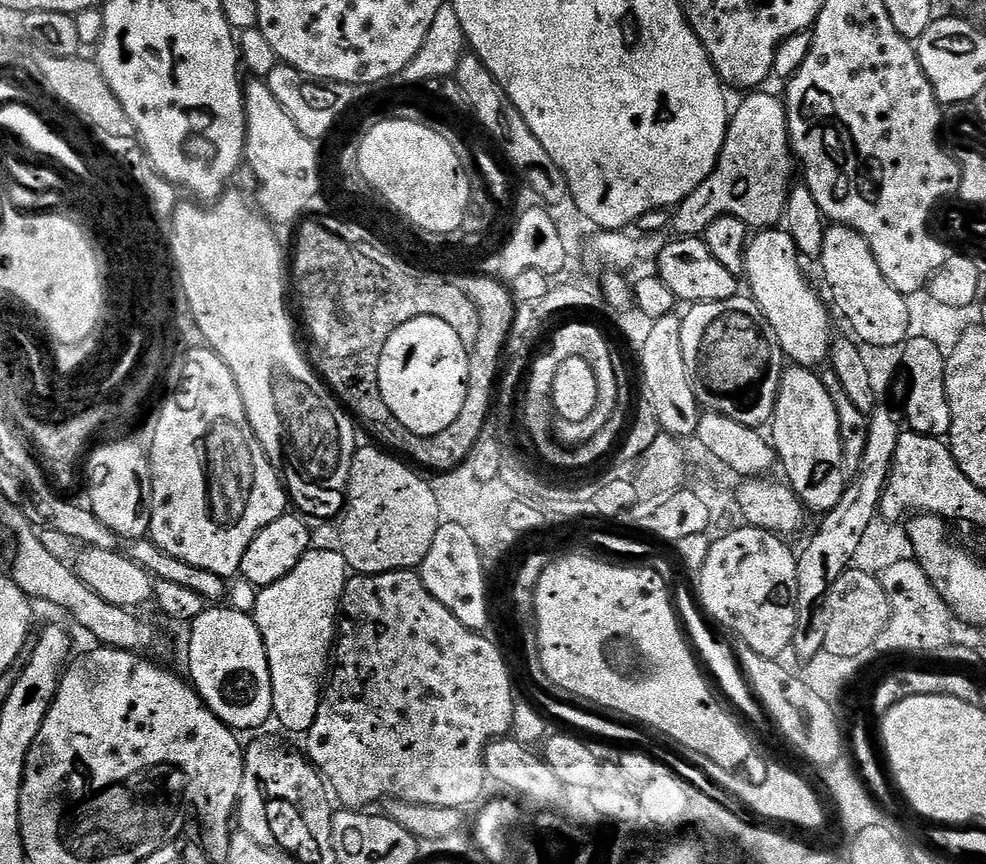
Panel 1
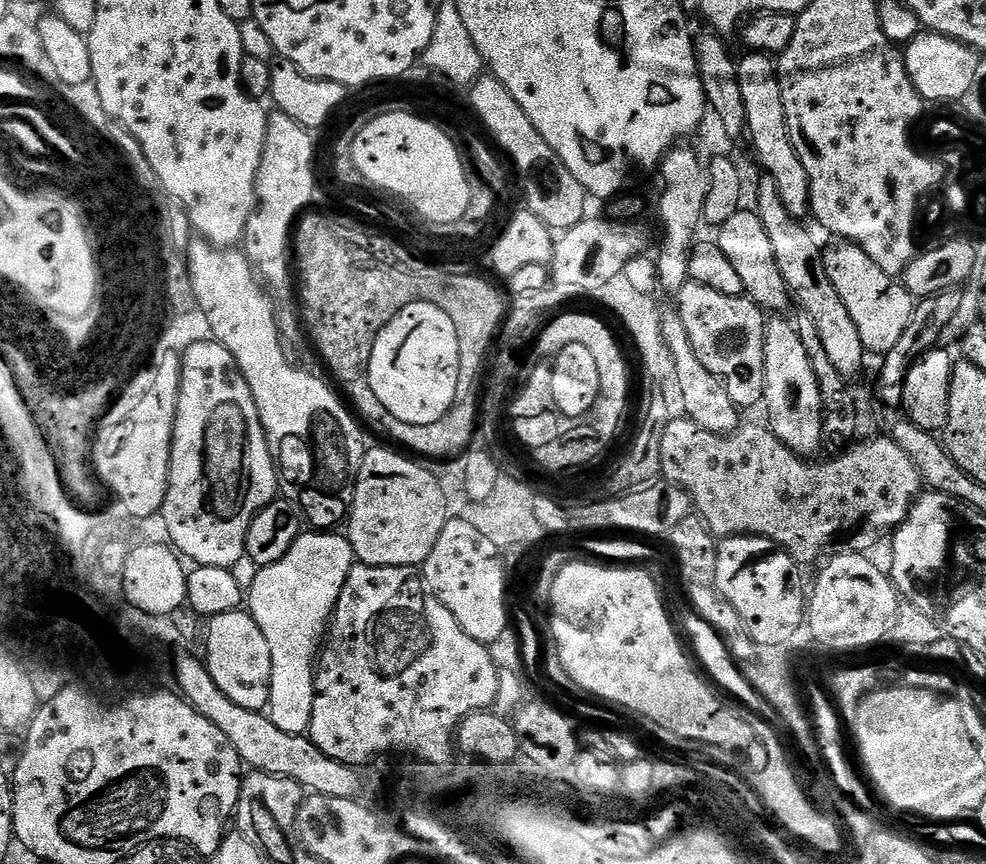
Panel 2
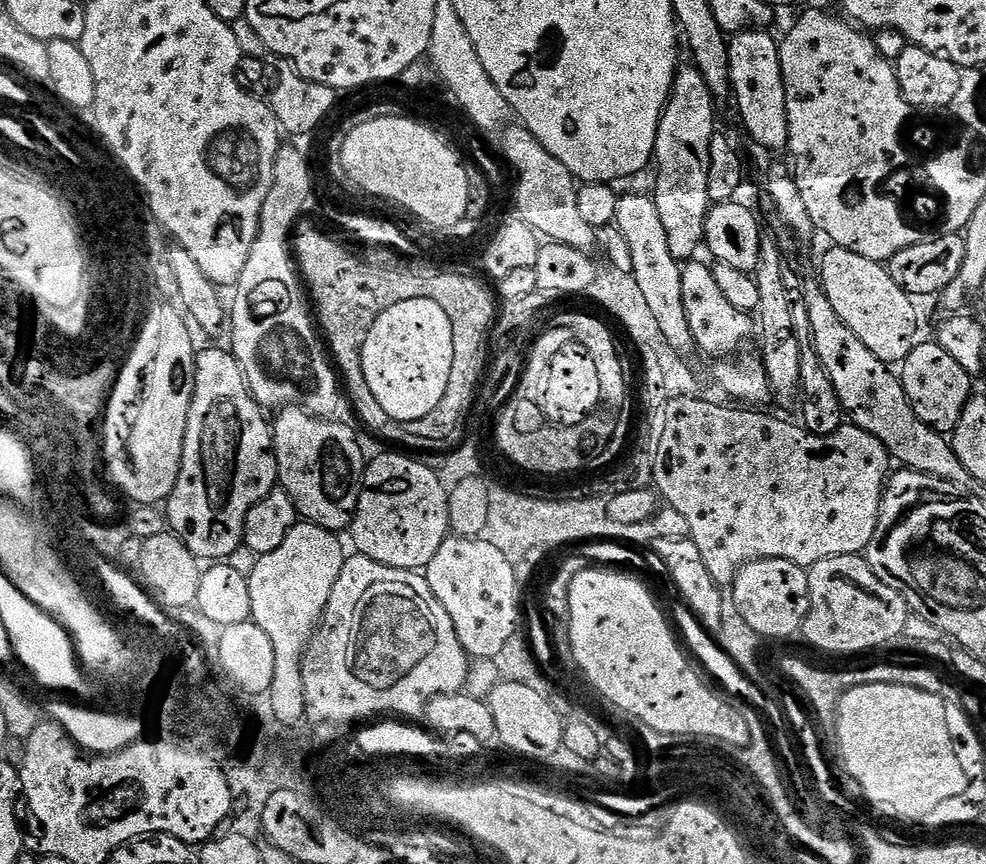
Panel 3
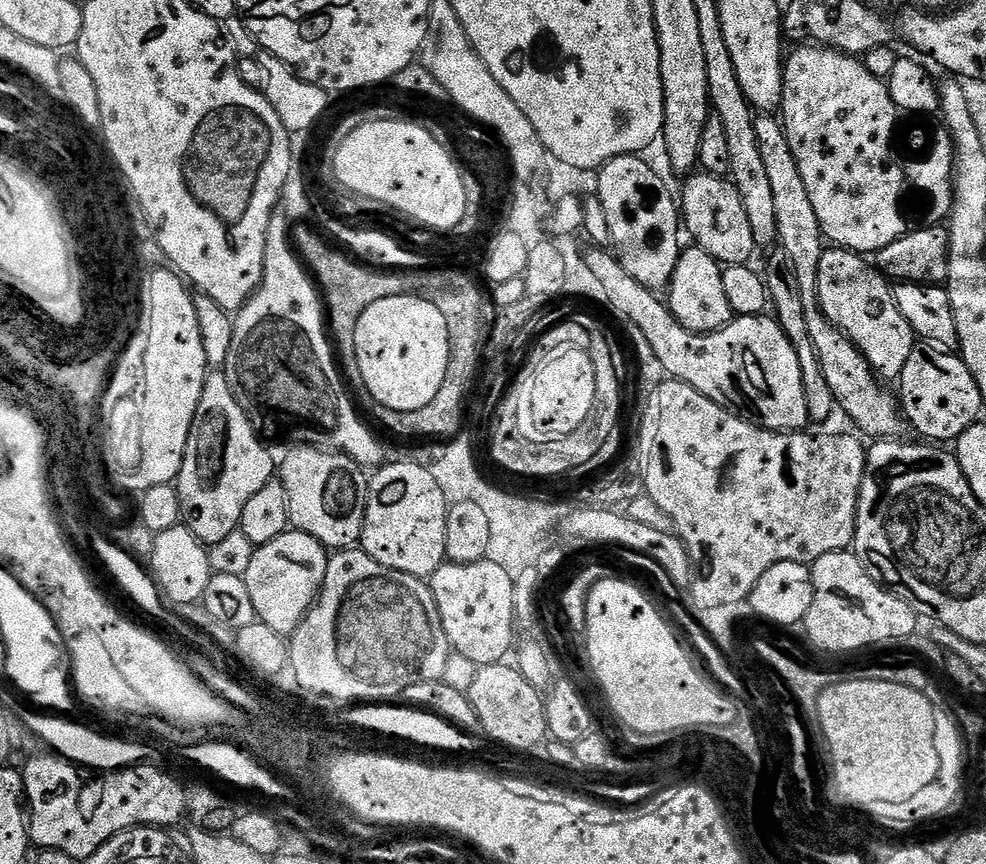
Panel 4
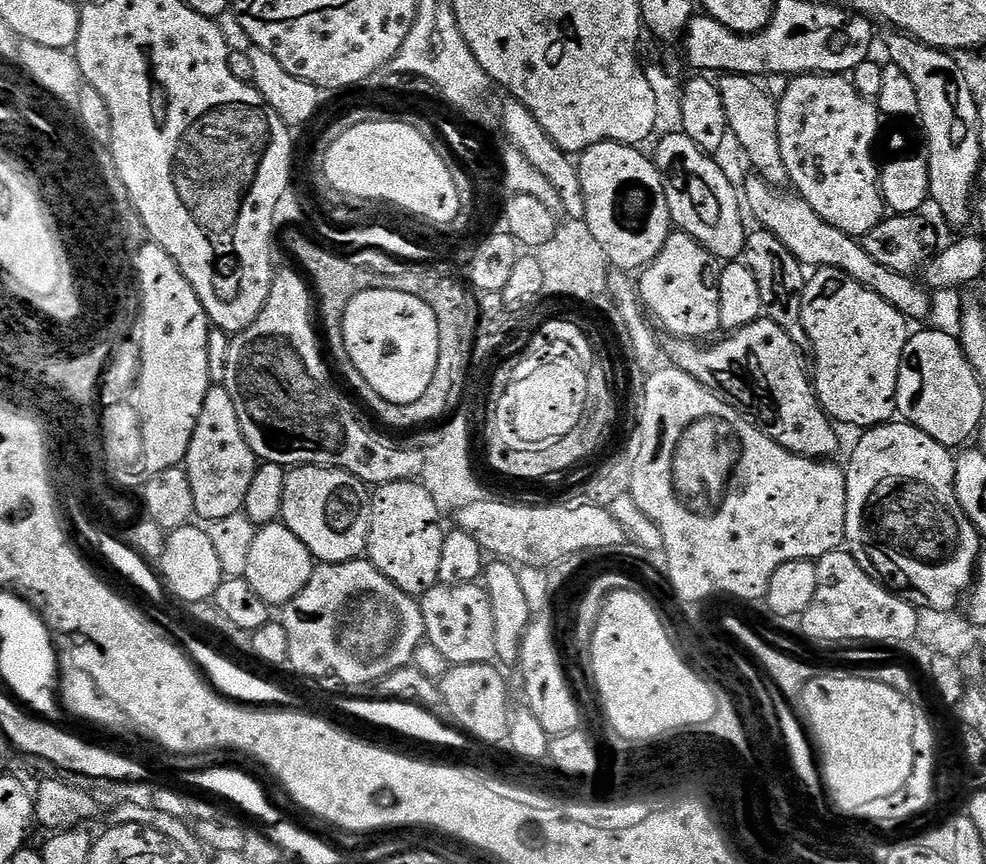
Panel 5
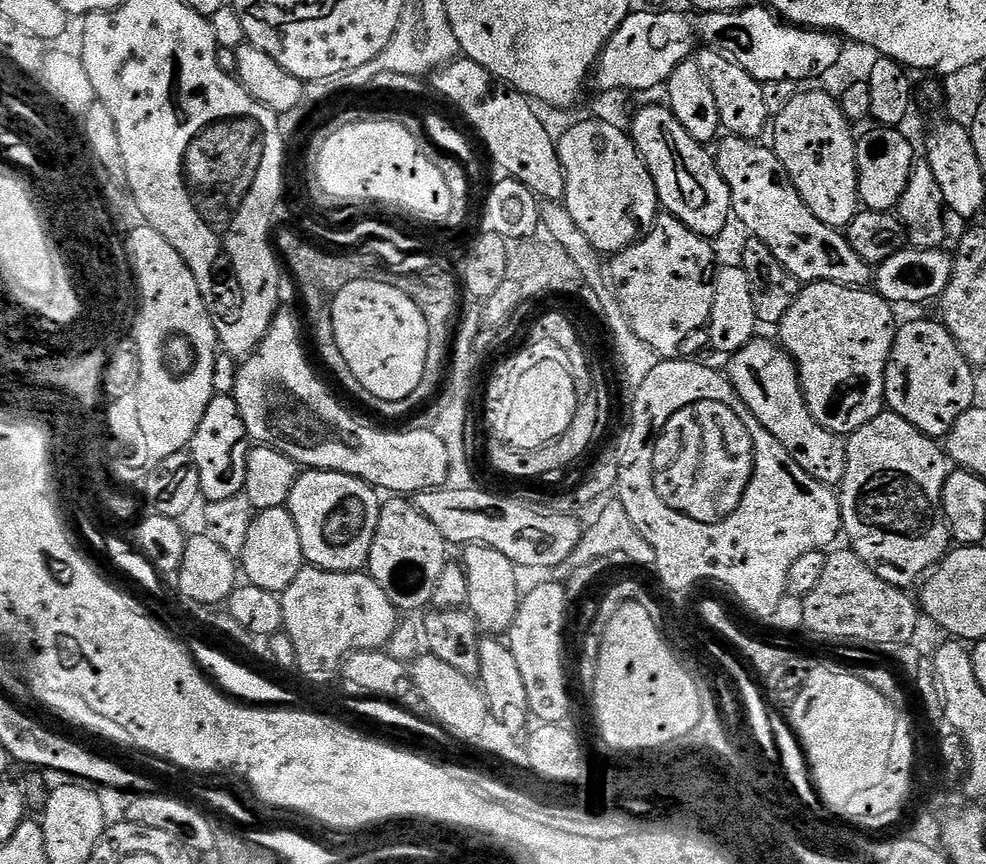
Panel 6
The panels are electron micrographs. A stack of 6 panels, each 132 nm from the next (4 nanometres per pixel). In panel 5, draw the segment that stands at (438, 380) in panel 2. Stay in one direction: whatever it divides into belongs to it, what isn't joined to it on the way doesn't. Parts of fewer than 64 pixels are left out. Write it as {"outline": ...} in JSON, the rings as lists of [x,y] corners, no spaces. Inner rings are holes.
{"outline":[[[381,288],[357,292],[344,311],[344,345],[350,362],[369,383],[373,397],[413,404],[430,390],[434,370],[438,370],[438,318],[414,294]]]}

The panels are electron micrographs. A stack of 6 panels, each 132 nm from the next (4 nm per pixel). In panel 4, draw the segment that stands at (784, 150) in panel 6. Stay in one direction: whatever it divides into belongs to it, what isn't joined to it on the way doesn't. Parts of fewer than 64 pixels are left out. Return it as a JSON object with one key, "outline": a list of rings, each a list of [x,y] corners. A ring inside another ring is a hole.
{"outline":[[[800,46],[784,62],[784,133],[794,150],[798,174],[806,182],[814,214],[818,214],[825,241],[850,252],[875,254],[890,242],[902,238],[906,231],[900,213],[900,195],[906,189],[904,169],[894,155],[894,137],[898,127],[898,110],[890,98],[887,83],[870,70],[863,59],[847,56],[827,46]]]}

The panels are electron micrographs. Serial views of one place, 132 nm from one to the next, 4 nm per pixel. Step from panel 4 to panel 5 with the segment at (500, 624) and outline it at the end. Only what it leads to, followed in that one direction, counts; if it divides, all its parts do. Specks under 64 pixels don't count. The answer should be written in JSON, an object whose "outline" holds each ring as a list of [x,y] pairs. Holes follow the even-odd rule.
{"outline":[[[437,582],[419,601],[427,643],[434,645],[449,665],[486,664],[496,660],[494,610],[484,586],[476,582],[458,585]]]}

